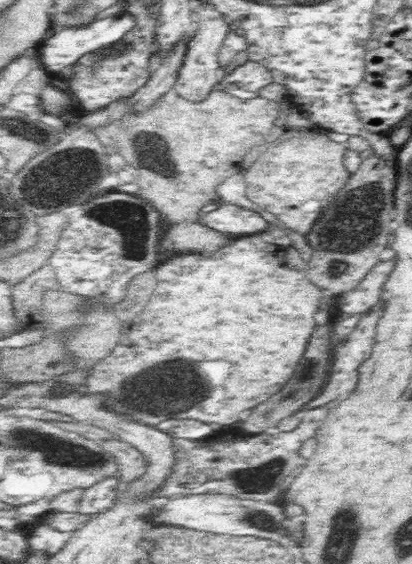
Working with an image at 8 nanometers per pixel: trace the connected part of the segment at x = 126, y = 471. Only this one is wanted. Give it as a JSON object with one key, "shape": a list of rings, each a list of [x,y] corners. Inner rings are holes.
{"shape":[[[119,437],[118,440],[98,441],[98,443],[101,443],[103,450],[115,456],[116,464],[121,472],[120,481],[129,483],[145,475],[148,465],[144,455],[133,445],[129,445]]]}

